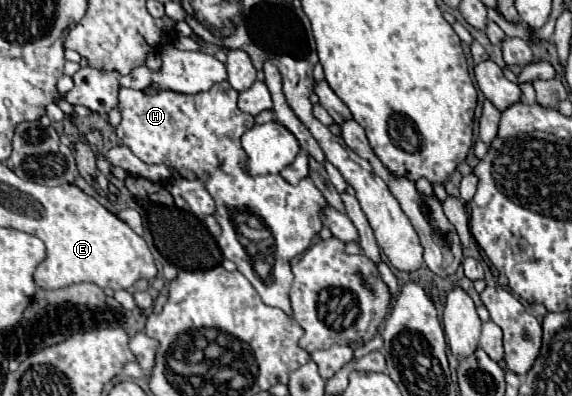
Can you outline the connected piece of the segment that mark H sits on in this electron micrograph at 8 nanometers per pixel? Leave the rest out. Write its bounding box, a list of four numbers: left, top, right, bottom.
[116,81,328,315]

